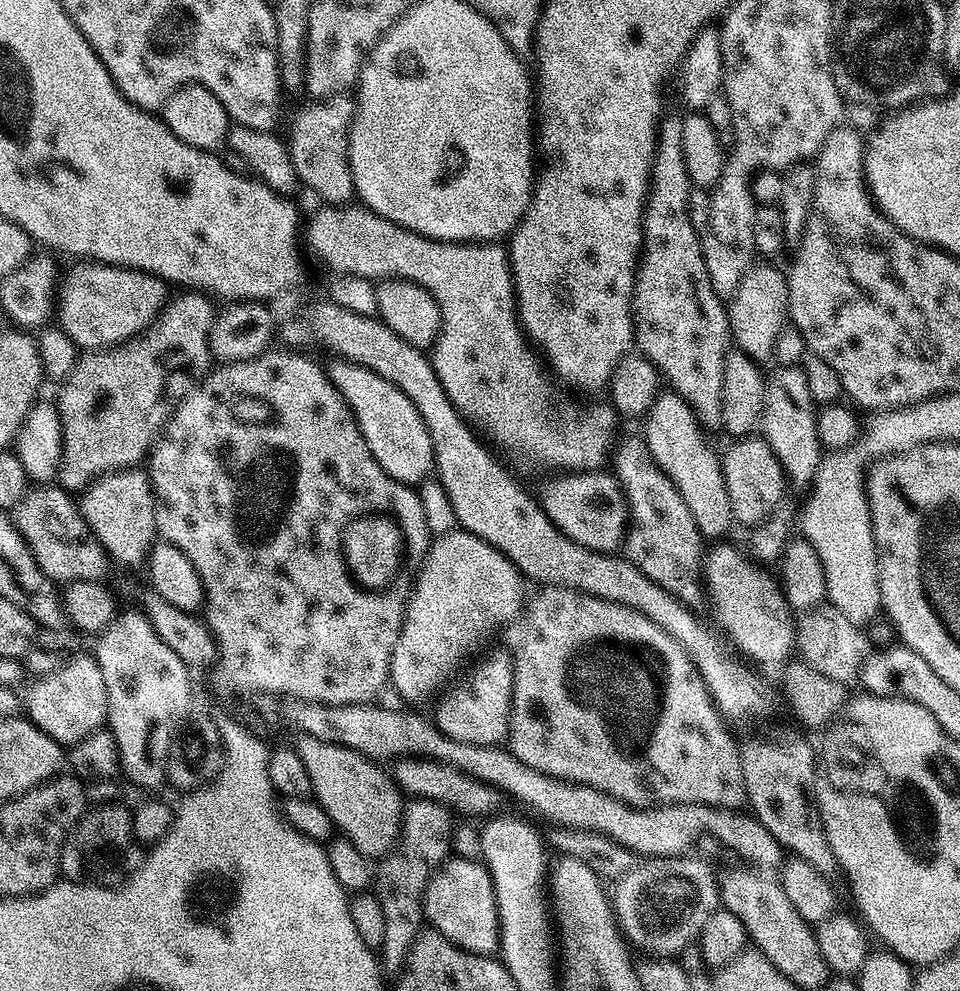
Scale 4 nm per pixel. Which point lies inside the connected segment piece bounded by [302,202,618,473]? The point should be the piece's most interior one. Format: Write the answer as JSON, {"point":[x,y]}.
{"point":[487,365]}

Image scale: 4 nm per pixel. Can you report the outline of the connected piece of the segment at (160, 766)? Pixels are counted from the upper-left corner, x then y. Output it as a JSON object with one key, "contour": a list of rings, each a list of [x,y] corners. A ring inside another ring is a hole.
{"contour":[[[121,611],[106,631],[95,637],[94,655],[98,670],[102,670],[102,682],[106,682],[108,699],[107,731],[114,734],[118,742],[118,754],[123,775],[128,775],[140,788],[156,788],[166,780],[168,755],[172,741],[181,731],[182,725],[189,719],[188,707],[192,704],[192,684],[188,681],[188,665],[154,634],[154,626],[148,621],[143,611]]]}

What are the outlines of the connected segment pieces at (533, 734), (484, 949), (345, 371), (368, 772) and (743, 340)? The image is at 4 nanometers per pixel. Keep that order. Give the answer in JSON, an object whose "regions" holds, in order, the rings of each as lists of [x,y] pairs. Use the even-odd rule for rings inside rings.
{"regions":[[[[544,586],[539,591],[533,600],[531,597],[527,601],[526,615],[523,617],[524,633],[520,636],[520,645],[514,648],[512,661],[512,713],[508,723],[506,747],[514,754],[514,758],[518,758],[518,762],[526,762],[530,770],[538,770],[547,776],[565,780],[567,784],[590,786],[632,808],[650,808],[662,804],[705,804],[711,808],[739,809],[746,800],[740,761],[741,745],[738,740],[736,744],[732,737],[733,729],[716,709],[706,682],[702,680],[694,662],[680,643],[666,630],[662,630],[662,626],[658,626],[638,610],[606,602],[585,592],[576,592],[573,588]]],[[[453,855],[444,861],[432,874],[432,880],[424,892],[424,915],[427,923],[441,932],[452,944],[479,956],[492,956],[500,947],[500,919],[496,909],[496,895],[492,876],[479,859],[468,860],[465,856]]],[[[339,358],[331,361],[326,371],[330,382],[338,390],[340,397],[348,404],[352,416],[360,427],[362,438],[366,438],[366,446],[370,446],[370,454],[398,482],[409,486],[420,486],[429,479],[433,471],[432,443],[430,434],[426,430],[426,422],[414,410],[414,402],[398,390],[386,378],[366,370],[362,366],[352,364],[349,360]]],[[[300,736],[294,747],[306,774],[310,774],[312,796],[330,814],[333,825],[358,846],[369,858],[383,858],[392,850],[400,834],[402,793],[391,775],[383,772],[379,763],[367,756],[359,756],[354,750],[334,746],[330,742],[318,742],[318,738]]],[[[760,262],[749,268],[727,305],[728,330],[735,347],[757,362],[773,359],[774,342],[778,342],[778,334],[782,334],[790,320],[788,277],[783,271],[779,272],[768,264],[771,263]]]]}

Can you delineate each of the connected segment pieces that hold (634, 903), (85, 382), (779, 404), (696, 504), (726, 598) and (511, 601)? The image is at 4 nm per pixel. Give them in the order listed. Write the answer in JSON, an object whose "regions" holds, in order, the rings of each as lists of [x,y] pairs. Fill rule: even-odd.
{"regions":[[[[692,854],[652,858],[641,864],[615,881],[614,911],[621,933],[645,957],[675,957],[699,937],[704,923],[721,907],[718,872],[709,861]]],[[[184,290],[179,294],[181,296],[173,295],[169,299],[161,310],[160,317],[145,332],[132,337],[131,340],[125,343],[116,345],[115,348],[92,350],[81,355],[68,376],[59,385],[60,400],[58,399],[58,407],[60,409],[60,421],[62,422],[62,462],[60,463],[58,484],[59,487],[69,493],[79,494],[100,476],[107,476],[110,472],[118,472],[121,468],[131,468],[139,465],[141,463],[140,459],[143,456],[145,459],[149,455],[150,449],[155,445],[160,433],[163,432],[164,425],[172,417],[172,411],[186,398],[186,394],[190,394],[190,390],[194,390],[196,385],[208,375],[210,365],[213,363],[212,354],[208,350],[208,332],[212,329],[213,320],[216,319],[217,309],[212,308],[213,301],[203,292]]],[[[780,366],[773,376],[769,375],[764,389],[764,415],[762,417],[762,439],[768,443],[770,450],[778,458],[784,479],[796,488],[811,489],[812,481],[816,479],[816,471],[820,468],[822,445],[818,438],[816,414],[818,406],[810,398],[810,385],[806,383],[806,371],[800,366]]],[[[661,391],[648,415],[643,417],[642,424],[642,435],[654,462],[658,462],[666,478],[674,482],[678,494],[682,494],[682,502],[690,506],[690,514],[700,535],[705,538],[727,537],[724,535],[728,527],[733,527],[734,521],[730,510],[730,494],[726,494],[722,456],[719,451],[716,453],[712,449],[708,441],[709,433],[698,422],[692,407],[677,392]]],[[[720,542],[716,549],[709,551],[706,563],[702,569],[703,579],[706,581],[706,596],[710,601],[710,608],[716,611],[716,620],[724,627],[723,635],[736,643],[737,648],[749,656],[749,661],[757,660],[760,664],[783,665],[793,655],[796,648],[797,617],[784,597],[781,581],[767,572],[767,567],[761,566],[743,547],[735,548],[732,544]]],[[[463,530],[437,535],[428,545],[424,562],[419,565],[417,572],[420,573],[417,574],[416,585],[413,586],[412,592],[410,588],[410,595],[406,600],[404,625],[398,634],[398,642],[394,646],[388,671],[391,687],[396,688],[401,698],[412,706],[420,706],[423,700],[431,701],[445,687],[444,679],[471,652],[479,653],[480,643],[495,628],[510,623],[516,615],[519,617],[526,604],[525,581],[520,571],[497,548]]]]}

